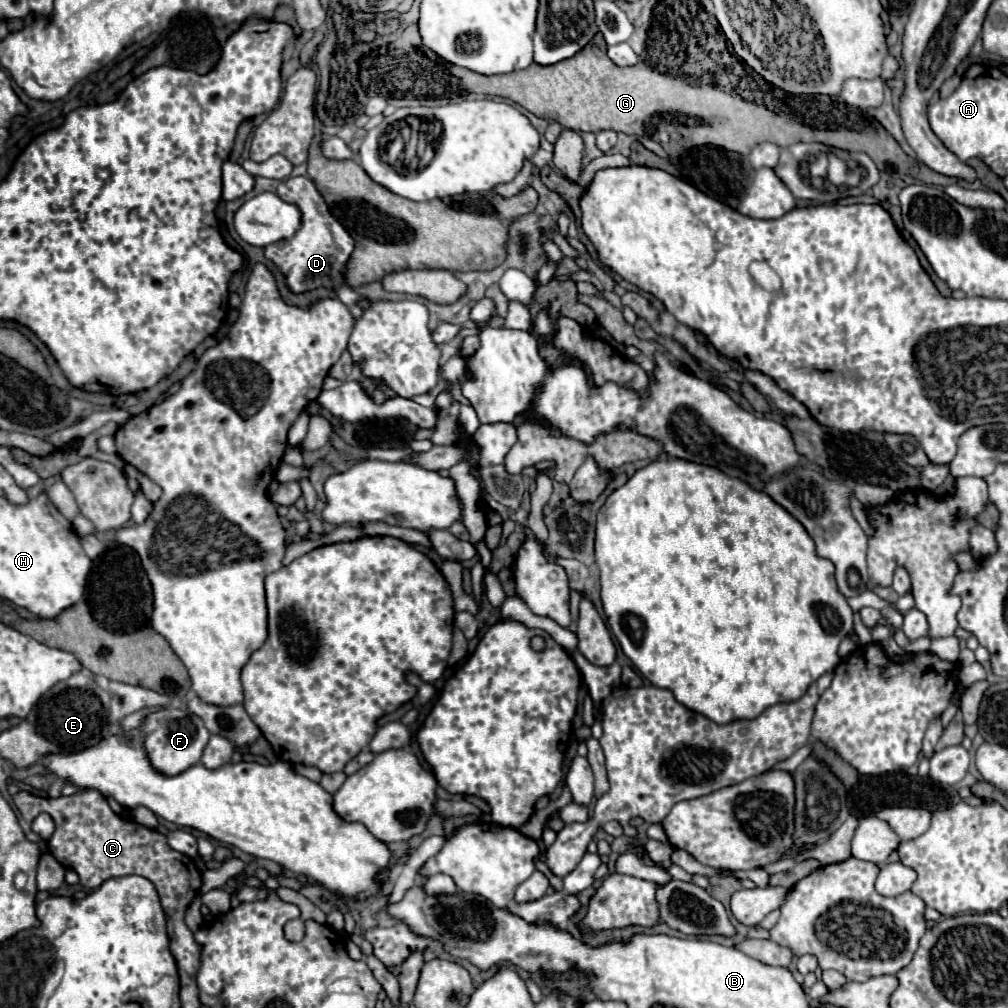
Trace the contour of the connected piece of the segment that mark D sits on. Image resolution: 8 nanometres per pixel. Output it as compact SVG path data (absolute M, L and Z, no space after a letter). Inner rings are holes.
M302 175L302 177L290 177L284 179L278 187L278 195L280 199L284 199L286 203L292 203L300 209L302 213L302 221L300 221L300 229L296 231L296 235L292 239L282 239L278 243L266 245L264 253L266 257L282 269L282 273L286 275L288 287L294 293L302 293L314 287L338 287L344 285L344 267L346 261L354 249L354 239L348 235L348 231L330 215L322 195L316 191L314 183Z

